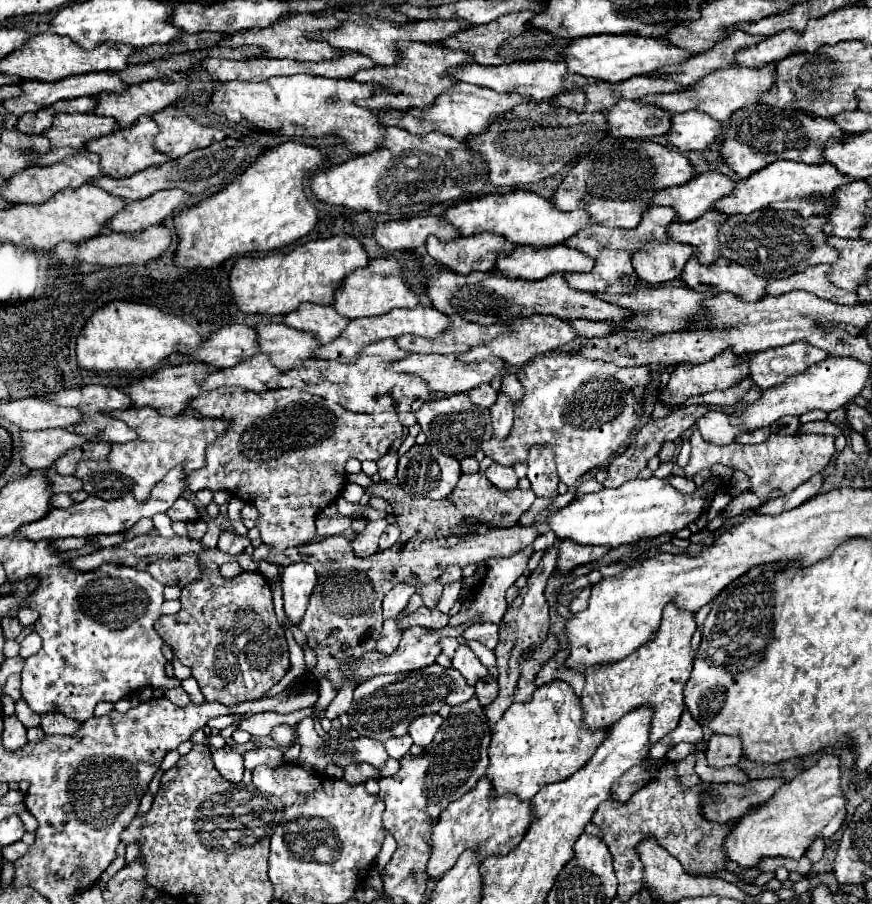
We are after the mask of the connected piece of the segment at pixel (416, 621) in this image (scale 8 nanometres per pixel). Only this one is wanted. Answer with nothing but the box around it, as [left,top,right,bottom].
[400,607,448,629]

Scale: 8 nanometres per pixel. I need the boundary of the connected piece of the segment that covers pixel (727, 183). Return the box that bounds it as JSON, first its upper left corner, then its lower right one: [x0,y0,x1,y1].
[654,171,736,221]

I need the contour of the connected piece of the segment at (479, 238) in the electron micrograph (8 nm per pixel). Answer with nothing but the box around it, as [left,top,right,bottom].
[426,233,514,275]

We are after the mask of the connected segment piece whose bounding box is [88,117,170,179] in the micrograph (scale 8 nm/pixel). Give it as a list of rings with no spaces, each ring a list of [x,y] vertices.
[[[140,117],[140,121],[134,125],[134,127],[128,127],[128,129],[118,129],[116,133],[108,135],[108,137],[98,137],[98,139],[92,139],[88,143],[88,151],[100,155],[100,169],[104,175],[108,177],[114,177],[114,179],[124,179],[124,177],[130,177],[138,171],[144,171],[148,167],[154,167],[154,165],[162,165],[166,161],[170,161],[170,157],[166,153],[160,153],[156,147],[154,147],[154,139],[158,135],[158,125],[152,117]]]

